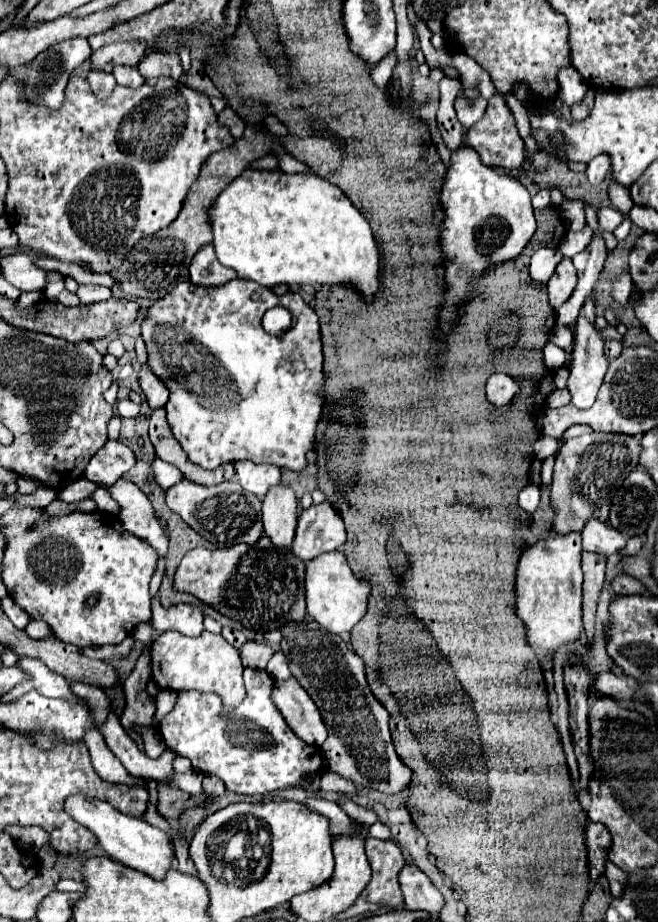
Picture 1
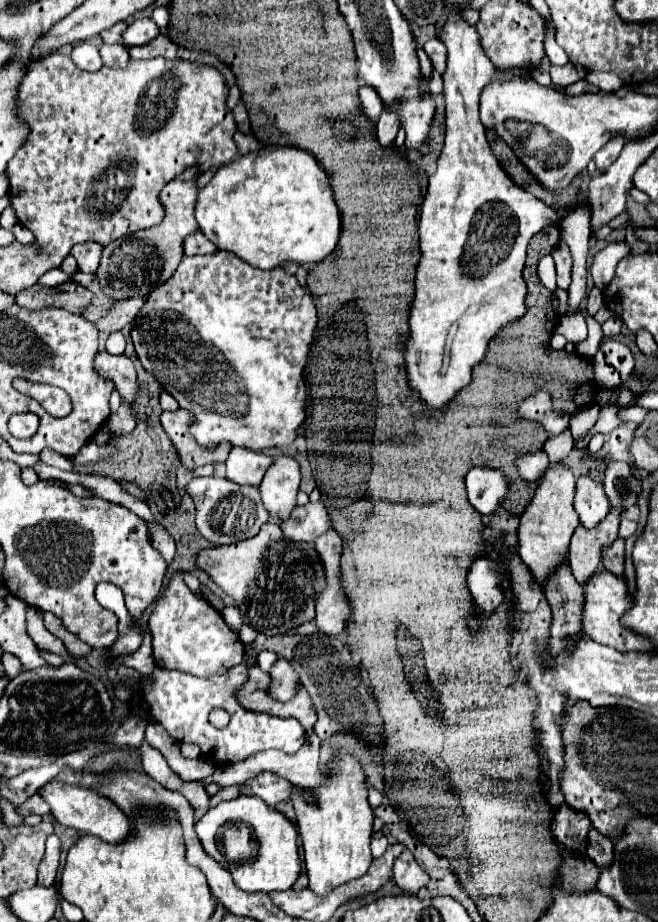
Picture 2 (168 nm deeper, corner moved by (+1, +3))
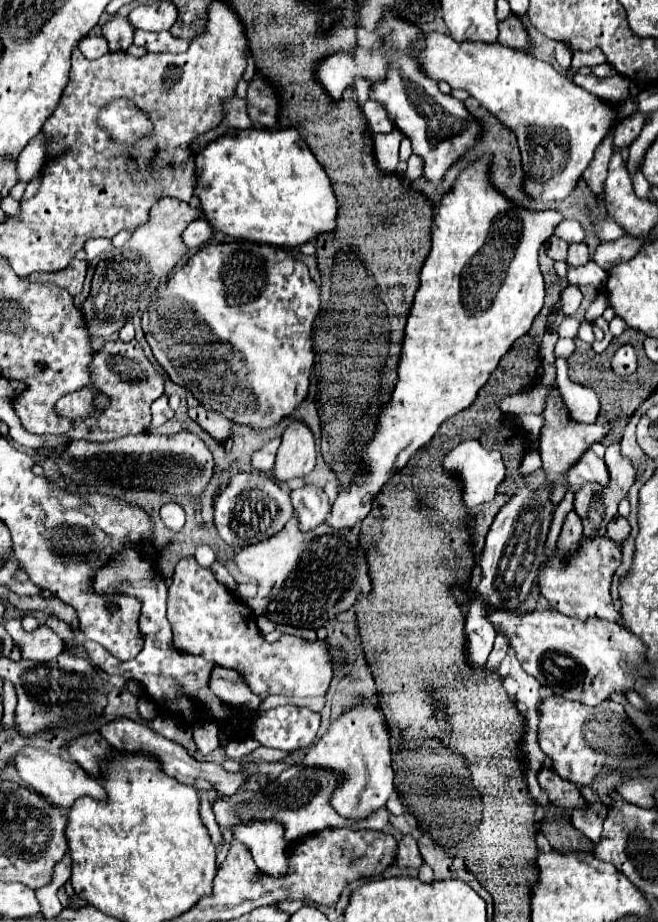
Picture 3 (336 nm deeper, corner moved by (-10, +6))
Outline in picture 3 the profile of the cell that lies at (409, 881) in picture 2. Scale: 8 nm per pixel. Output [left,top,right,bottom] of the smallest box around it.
[397,836,423,868]

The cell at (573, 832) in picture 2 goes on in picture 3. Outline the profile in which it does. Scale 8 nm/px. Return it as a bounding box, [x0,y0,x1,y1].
[539,768,587,810]

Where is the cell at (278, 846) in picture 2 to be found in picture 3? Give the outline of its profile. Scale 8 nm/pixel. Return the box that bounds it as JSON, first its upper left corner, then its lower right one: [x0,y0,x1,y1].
[233,820,291,876]

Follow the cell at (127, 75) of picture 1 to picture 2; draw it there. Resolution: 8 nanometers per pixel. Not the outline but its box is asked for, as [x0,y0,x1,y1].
[100,43,130,67]

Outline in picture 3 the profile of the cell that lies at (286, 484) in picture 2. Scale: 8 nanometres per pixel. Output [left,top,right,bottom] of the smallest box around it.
[273,422,315,484]

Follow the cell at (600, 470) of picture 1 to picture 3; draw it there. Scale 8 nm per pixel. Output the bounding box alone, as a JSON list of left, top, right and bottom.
[555,358,599,424]

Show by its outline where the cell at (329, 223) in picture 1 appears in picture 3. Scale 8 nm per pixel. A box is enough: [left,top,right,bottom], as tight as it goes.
[195,128,339,248]

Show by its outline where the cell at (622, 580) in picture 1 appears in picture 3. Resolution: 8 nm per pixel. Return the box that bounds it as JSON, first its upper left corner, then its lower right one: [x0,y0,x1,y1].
[607,516,631,546]

